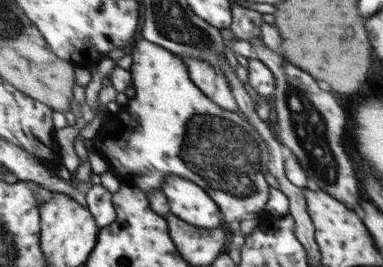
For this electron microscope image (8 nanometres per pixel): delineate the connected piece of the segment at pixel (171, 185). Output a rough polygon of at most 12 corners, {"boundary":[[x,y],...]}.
{"boundary":[[177,175],[160,189],[170,211],[196,227],[220,227],[216,203]]}

